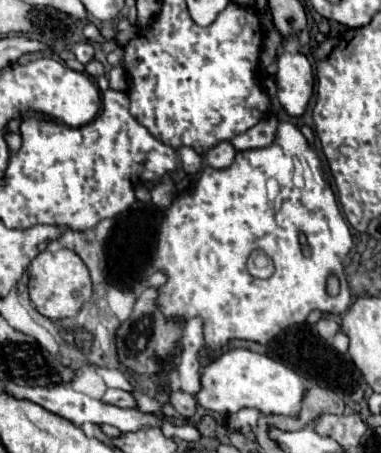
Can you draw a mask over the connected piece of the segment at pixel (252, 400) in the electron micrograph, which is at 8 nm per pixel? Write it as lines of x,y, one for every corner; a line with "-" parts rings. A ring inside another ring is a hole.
235,348
219,358
211,360
207,366
199,370
201,374
201,390
199,394
193,394
197,398
199,406
207,406
207,410
213,410
215,414
233,414
241,408
257,408
263,414
289,414
295,416
301,406
301,398
305,392
305,382
297,372
287,368
285,364
245,350

